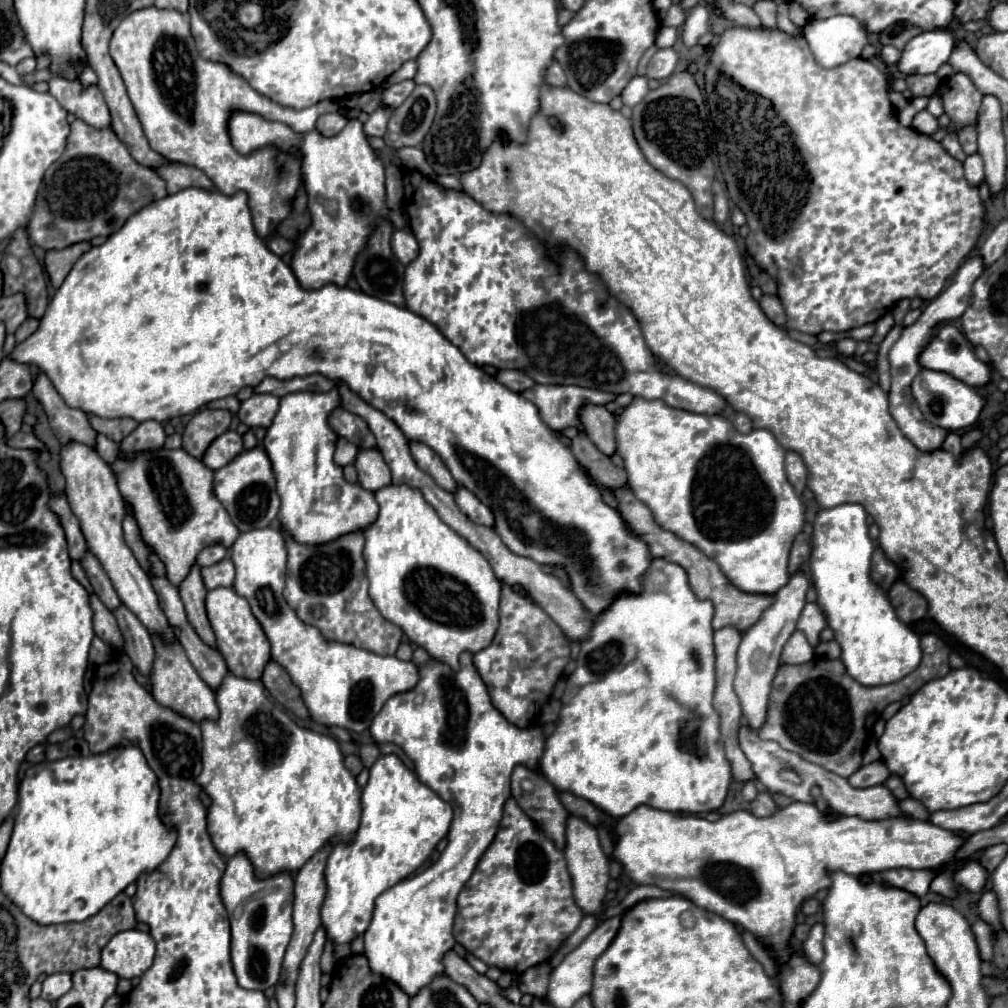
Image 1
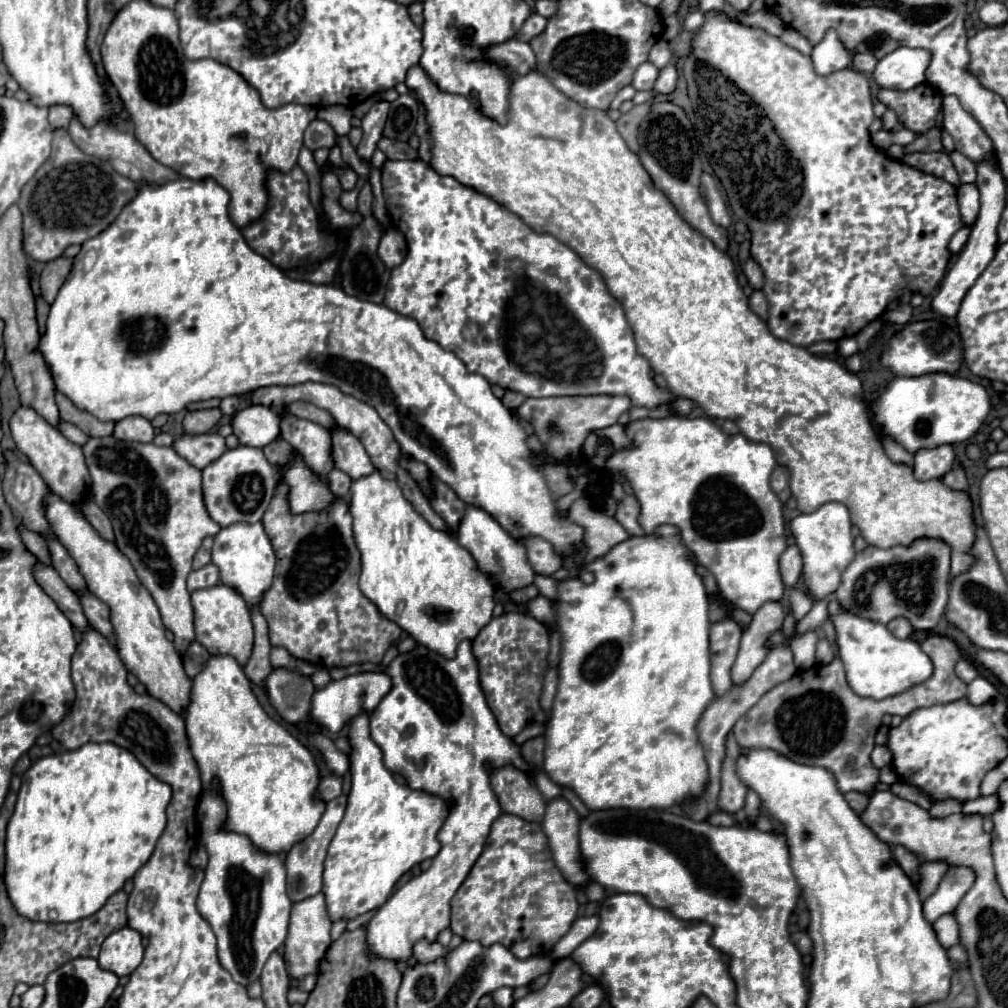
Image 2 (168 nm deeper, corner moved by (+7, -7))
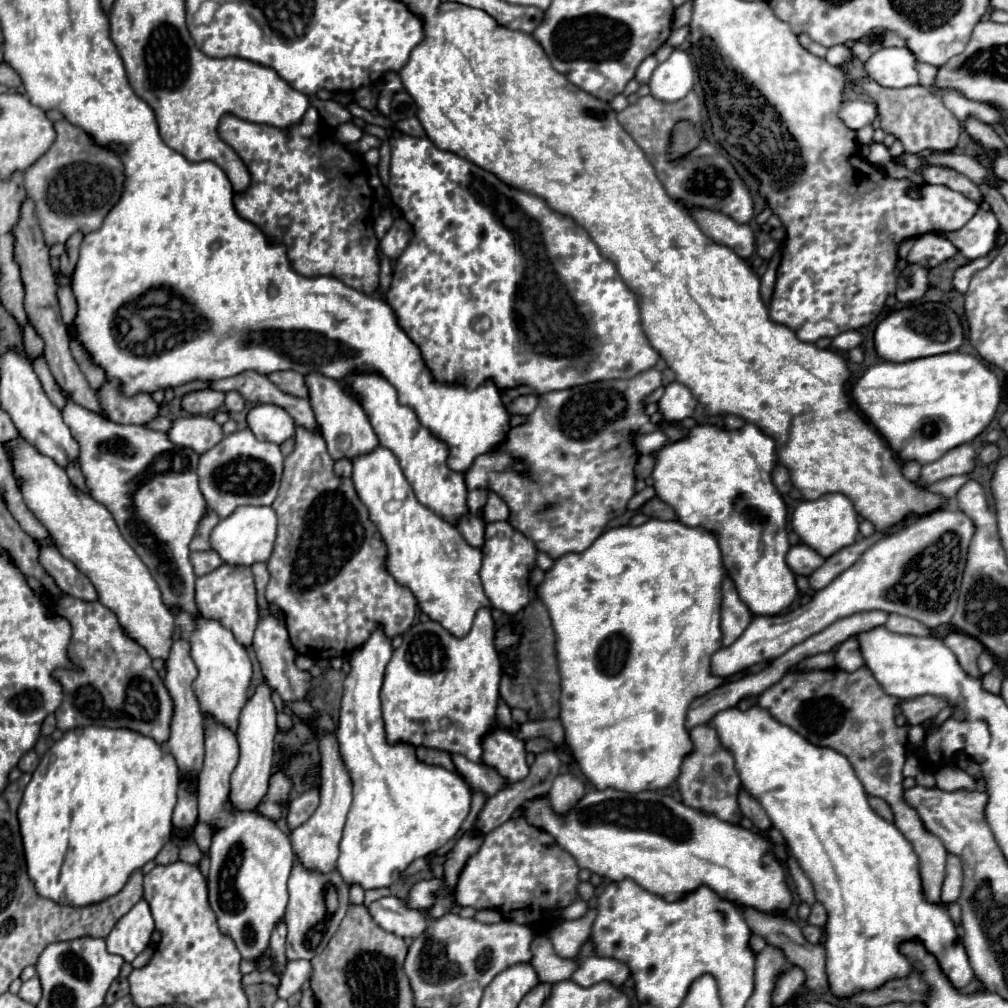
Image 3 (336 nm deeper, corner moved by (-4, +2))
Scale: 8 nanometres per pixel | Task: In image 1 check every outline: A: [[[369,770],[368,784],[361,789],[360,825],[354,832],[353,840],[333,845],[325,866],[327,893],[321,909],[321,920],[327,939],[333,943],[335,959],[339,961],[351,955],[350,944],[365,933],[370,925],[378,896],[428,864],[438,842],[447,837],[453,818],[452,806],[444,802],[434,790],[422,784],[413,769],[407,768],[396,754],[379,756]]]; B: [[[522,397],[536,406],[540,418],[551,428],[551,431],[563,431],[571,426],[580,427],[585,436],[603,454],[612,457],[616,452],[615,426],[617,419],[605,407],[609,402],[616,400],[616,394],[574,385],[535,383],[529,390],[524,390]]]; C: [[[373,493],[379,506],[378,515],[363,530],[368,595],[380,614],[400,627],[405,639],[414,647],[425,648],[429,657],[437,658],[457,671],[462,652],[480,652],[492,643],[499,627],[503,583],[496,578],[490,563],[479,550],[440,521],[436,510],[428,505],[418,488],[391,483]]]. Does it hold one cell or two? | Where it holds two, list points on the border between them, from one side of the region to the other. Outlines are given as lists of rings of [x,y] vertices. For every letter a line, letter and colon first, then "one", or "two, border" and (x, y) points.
A: one
B: two, border (604, 407), (594, 404), (585, 405), (579, 412), (580, 426)
C: one

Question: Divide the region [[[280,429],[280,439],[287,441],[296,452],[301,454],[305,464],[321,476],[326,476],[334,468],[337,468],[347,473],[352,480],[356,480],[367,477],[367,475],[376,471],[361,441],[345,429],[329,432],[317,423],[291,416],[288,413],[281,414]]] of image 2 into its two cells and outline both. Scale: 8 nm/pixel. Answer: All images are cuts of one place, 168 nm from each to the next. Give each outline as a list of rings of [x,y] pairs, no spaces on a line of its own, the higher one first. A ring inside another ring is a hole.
[[[291,414],[280,416],[280,439],[301,454],[315,473],[326,476],[334,468],[332,432],[321,425]]]
[[[345,429],[332,430],[332,441],[335,468],[347,473],[352,480],[367,477],[376,471],[365,447],[353,433]]]

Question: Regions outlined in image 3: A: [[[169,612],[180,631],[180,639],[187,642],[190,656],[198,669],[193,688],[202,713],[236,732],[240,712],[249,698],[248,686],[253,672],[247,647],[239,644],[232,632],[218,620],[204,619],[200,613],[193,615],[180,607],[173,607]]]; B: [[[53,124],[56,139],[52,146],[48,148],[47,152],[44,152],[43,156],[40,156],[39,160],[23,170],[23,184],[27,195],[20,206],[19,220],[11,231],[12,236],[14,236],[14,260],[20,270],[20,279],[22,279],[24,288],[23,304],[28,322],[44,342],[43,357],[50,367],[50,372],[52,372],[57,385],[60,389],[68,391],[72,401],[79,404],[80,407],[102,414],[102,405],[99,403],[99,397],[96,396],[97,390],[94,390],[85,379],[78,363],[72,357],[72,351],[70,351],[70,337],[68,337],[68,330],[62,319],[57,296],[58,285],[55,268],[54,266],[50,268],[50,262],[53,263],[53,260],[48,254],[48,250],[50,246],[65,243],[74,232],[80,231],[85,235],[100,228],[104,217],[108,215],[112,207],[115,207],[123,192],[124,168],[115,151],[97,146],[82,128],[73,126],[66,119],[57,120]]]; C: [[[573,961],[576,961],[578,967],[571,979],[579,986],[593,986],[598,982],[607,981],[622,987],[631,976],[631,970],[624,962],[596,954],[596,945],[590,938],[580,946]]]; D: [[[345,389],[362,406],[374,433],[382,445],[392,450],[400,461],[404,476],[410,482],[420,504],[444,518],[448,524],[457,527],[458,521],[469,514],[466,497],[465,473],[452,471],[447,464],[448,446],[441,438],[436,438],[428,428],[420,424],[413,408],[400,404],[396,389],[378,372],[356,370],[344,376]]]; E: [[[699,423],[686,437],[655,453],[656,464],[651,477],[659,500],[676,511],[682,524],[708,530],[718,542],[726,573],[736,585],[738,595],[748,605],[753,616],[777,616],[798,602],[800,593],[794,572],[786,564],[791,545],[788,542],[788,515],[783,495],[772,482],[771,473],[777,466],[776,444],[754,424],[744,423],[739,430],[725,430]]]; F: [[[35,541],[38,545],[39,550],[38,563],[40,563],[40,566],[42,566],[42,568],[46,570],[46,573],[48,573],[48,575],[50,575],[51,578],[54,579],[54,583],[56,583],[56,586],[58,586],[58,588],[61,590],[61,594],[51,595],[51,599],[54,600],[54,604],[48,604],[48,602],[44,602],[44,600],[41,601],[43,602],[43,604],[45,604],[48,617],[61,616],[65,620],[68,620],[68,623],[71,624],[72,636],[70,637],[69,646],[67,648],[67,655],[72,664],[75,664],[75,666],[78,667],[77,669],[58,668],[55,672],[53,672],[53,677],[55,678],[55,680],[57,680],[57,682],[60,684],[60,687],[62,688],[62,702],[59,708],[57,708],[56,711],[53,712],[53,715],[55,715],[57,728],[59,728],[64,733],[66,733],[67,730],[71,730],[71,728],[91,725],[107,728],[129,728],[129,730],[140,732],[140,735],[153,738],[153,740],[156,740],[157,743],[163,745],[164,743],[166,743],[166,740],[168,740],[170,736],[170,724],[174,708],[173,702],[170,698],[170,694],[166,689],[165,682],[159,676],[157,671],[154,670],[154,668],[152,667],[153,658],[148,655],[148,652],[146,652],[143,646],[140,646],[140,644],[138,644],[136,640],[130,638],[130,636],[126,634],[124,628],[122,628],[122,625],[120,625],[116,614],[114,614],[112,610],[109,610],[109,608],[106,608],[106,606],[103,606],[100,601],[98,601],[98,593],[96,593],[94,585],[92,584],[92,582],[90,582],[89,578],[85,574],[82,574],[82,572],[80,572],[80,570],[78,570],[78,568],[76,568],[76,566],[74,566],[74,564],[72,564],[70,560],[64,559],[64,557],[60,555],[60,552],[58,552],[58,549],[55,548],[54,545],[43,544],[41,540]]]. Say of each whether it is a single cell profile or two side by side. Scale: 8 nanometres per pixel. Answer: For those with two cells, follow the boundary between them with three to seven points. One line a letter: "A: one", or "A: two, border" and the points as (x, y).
A: one
B: two, border (27, 194), (34, 206), (37, 226), (48, 247)
C: one
D: one
E: one
F: two, border (61, 593), (68, 593), (88, 601), (97, 601)

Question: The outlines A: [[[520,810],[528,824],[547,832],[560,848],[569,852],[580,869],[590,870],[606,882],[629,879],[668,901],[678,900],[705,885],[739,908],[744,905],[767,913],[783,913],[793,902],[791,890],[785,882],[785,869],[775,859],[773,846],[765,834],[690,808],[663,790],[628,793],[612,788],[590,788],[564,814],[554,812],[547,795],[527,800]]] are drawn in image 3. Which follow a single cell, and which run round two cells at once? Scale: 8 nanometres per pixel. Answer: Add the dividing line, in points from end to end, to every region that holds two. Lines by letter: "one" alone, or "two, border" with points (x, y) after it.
A: one

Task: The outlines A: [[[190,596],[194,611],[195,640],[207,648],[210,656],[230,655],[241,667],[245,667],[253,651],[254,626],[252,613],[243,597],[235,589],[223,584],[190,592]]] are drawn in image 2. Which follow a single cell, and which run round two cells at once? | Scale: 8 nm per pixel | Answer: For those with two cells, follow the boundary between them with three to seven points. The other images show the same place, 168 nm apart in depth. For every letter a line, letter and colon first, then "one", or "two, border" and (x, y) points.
A: one

